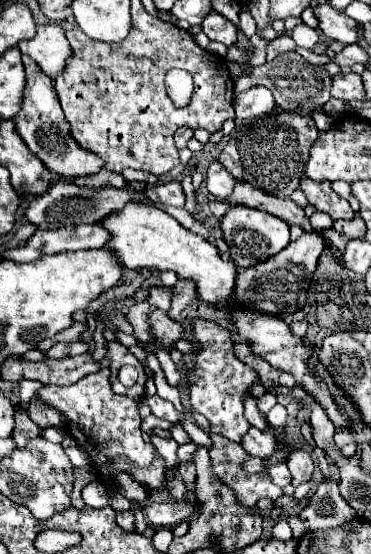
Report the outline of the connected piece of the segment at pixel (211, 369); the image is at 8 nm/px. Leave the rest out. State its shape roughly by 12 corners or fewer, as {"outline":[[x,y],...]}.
{"outline":[[195,318],[201,352],[185,372],[193,410],[211,432],[245,435],[241,398],[257,372],[229,330]]}

